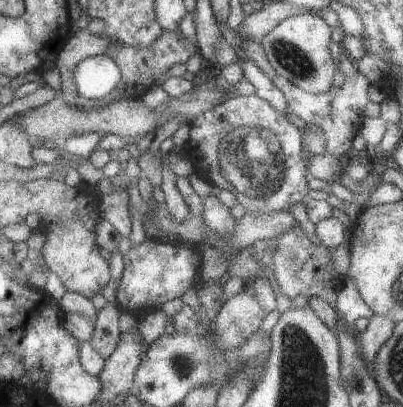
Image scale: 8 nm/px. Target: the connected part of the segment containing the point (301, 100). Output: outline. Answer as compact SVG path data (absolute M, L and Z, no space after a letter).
M358 69L355 74L349 74L349 76L353 76L353 78L344 80L340 87L331 86L323 94L309 94L309 92L297 88L289 80L285 80L274 73L269 77L271 83L283 94L289 113L301 118L305 125L313 124L317 128L321 128L321 132L325 136L324 150L335 158L339 158L341 154L346 154L352 147L351 140L361 128L361 123L365 117L363 115L364 106L368 101L367 85L369 82L367 78Z

